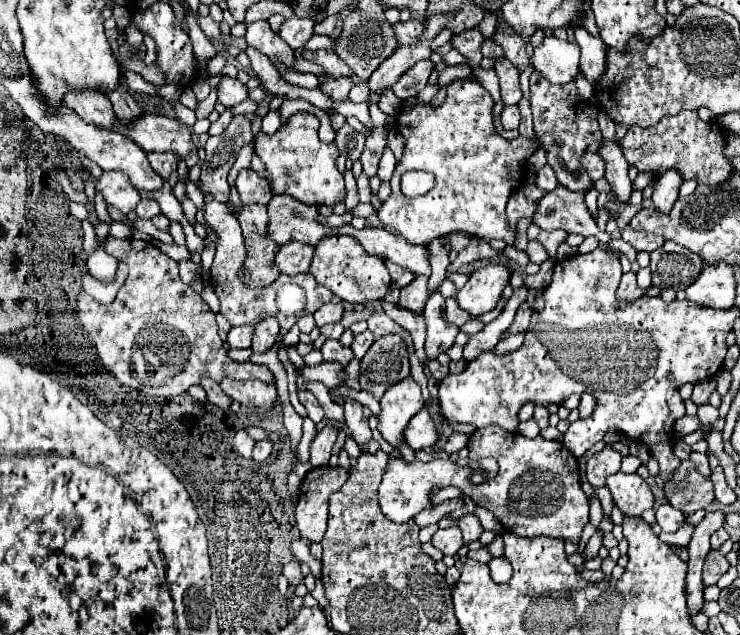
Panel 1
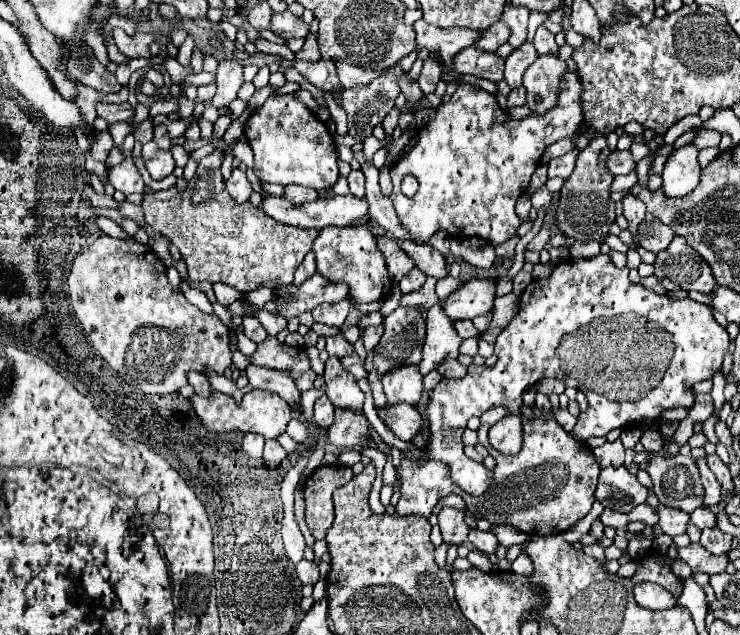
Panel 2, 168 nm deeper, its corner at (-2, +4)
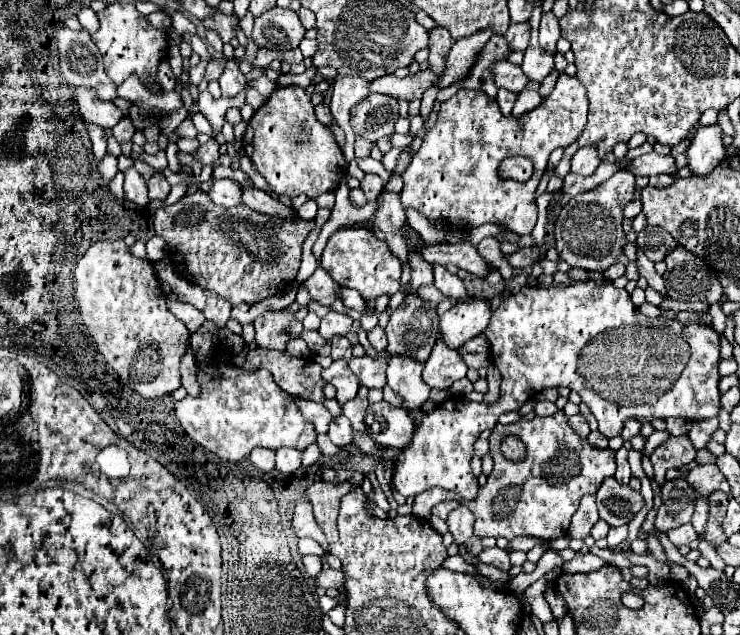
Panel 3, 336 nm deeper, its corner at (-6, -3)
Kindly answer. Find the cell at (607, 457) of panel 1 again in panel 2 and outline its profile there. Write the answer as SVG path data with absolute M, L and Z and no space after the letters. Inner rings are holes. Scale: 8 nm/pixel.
M622 440L606 442L604 446L594 448L592 452L594 452L600 468L606 468L606 466L622 466L624 464L624 446L622 446Z

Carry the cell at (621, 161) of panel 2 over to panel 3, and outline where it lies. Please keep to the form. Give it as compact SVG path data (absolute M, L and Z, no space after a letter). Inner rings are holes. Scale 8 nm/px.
M656 151L632 159L630 165L630 173L634 175L674 175L676 171L676 159L672 155L658 155Z

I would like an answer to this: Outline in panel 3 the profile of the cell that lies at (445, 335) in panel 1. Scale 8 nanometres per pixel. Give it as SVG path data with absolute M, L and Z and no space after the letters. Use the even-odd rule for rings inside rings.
M442 339L436 341L430 359L426 361L422 379L432 389L450 389L454 381L466 377L466 363L462 361L460 353L448 349Z

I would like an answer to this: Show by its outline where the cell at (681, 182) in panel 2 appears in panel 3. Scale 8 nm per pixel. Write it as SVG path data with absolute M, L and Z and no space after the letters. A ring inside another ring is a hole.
M706 125L698 129L698 133L692 139L692 145L688 149L688 167L694 171L694 175L708 175L724 157L724 143L722 143L722 127Z

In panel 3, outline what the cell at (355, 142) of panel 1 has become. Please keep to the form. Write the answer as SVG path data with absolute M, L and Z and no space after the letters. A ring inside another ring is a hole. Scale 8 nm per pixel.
M372 93L368 99L360 101L350 111L354 133L370 141L378 141L384 135L392 135L398 117L398 101L390 95L378 93Z

